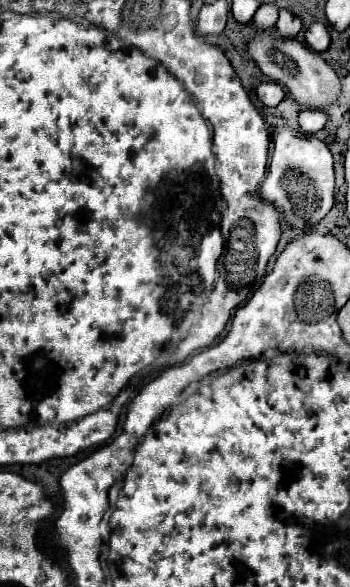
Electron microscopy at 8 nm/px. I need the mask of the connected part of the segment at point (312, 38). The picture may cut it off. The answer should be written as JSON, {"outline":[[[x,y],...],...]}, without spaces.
{"outline":[[[315,22],[311,24],[311,28],[305,32],[305,42],[311,50],[315,52],[323,52],[329,48],[331,44],[331,34],[329,34],[329,28],[321,22]]]}

